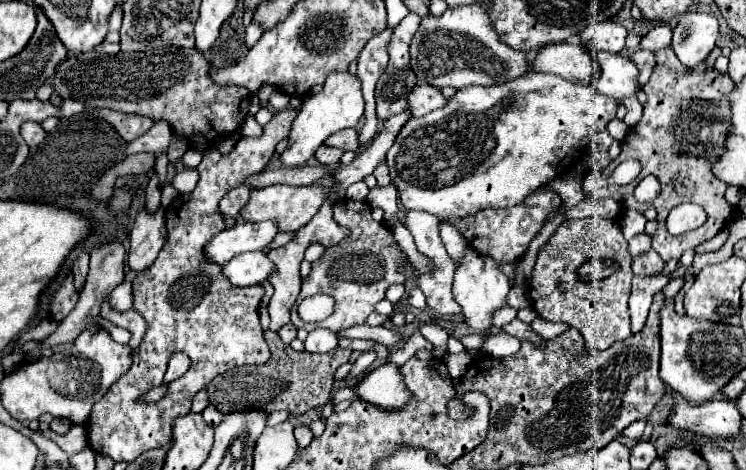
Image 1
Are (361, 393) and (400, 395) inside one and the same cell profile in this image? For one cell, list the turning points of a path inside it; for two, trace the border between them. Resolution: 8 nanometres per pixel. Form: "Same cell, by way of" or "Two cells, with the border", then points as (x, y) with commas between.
Same cell, by way of (381, 393)

